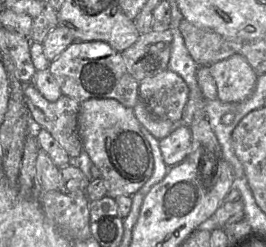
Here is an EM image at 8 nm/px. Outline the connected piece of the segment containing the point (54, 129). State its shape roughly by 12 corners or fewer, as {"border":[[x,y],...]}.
{"border":[[32,83],[22,91],[32,126],[49,132],[70,158],[83,151],[80,103],[50,102]]}

